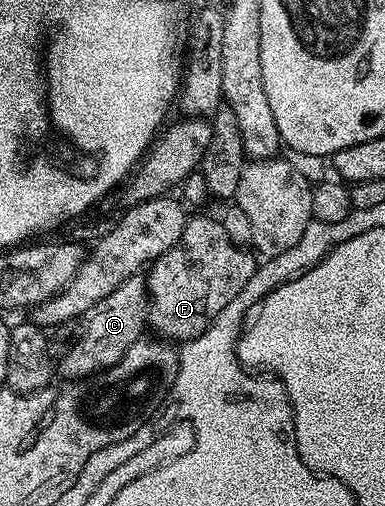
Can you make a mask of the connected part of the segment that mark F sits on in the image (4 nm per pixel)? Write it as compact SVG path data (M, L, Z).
M195 213L188 218L179 243L150 264L145 275L149 296L147 321L150 330L155 330L156 336L167 341L176 341L175 339L186 341L205 333L205 329L209 329L217 313L221 313L221 309L225 309L225 305L229 305L229 301L233 301L233 297L237 297L237 293L245 289L249 277L253 277L257 266L256 256L250 250L229 241L229 233L225 233L223 224L218 218L210 219L207 215L199 214L203 213Z

